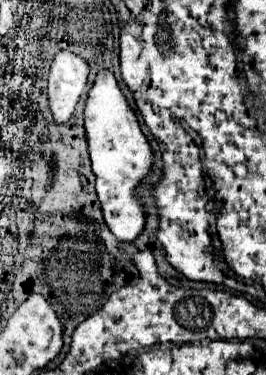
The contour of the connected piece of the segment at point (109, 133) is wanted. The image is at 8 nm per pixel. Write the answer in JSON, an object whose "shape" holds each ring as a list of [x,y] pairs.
{"shape":[[[110,70],[96,74],[84,108],[84,128],[90,152],[92,172],[96,176],[96,194],[102,204],[102,216],[118,240],[134,240],[144,230],[144,210],[134,196],[134,188],[152,168],[152,150],[140,130],[138,118],[128,106],[118,82]]]}

